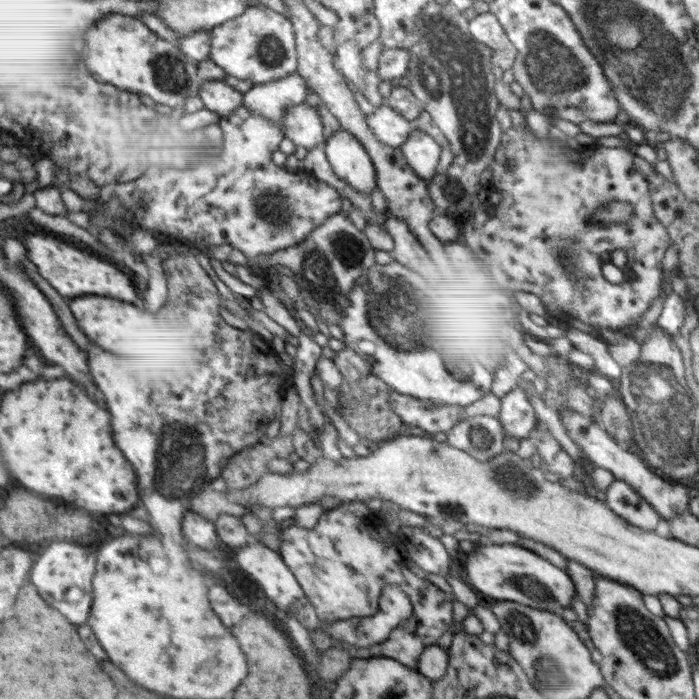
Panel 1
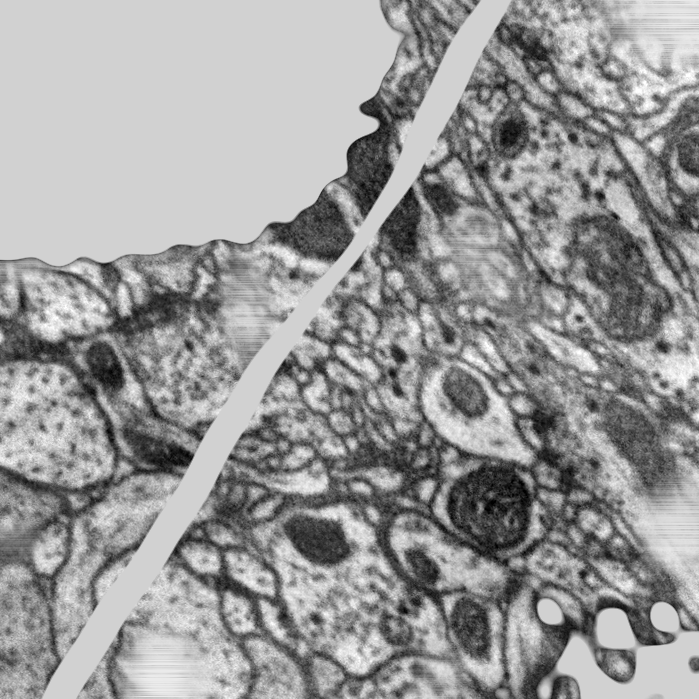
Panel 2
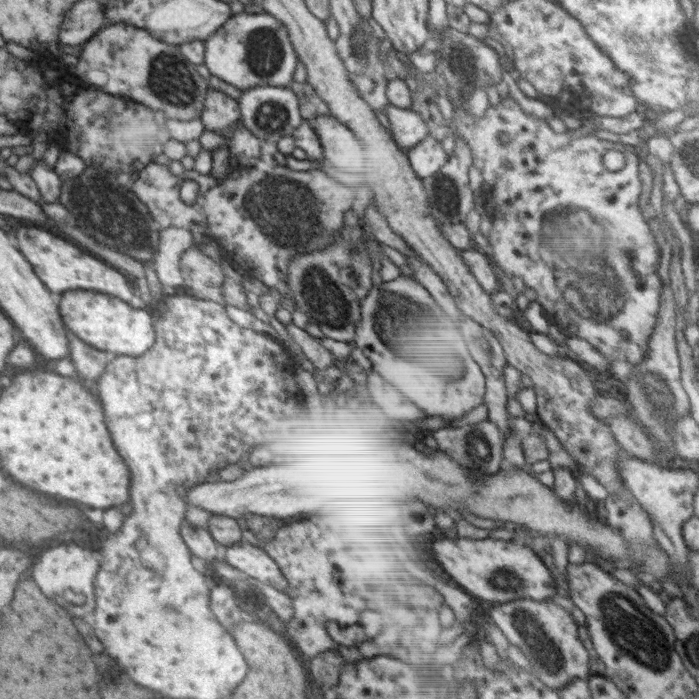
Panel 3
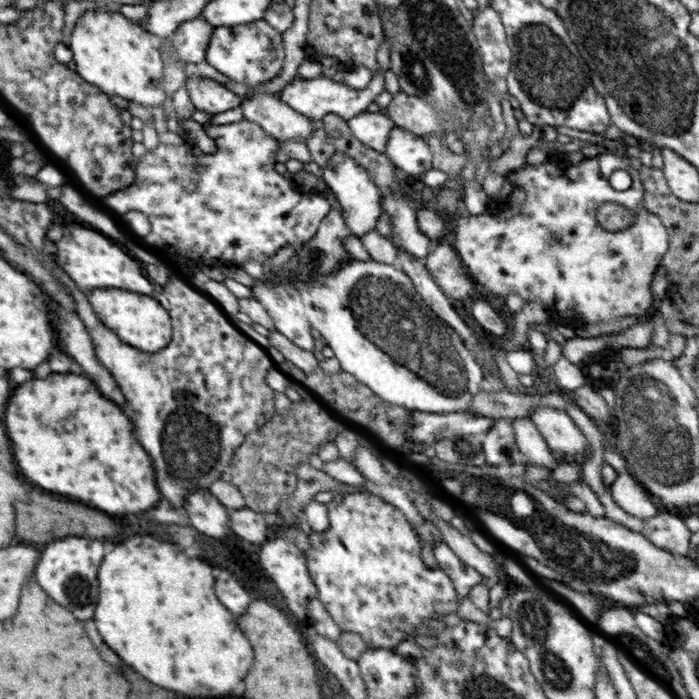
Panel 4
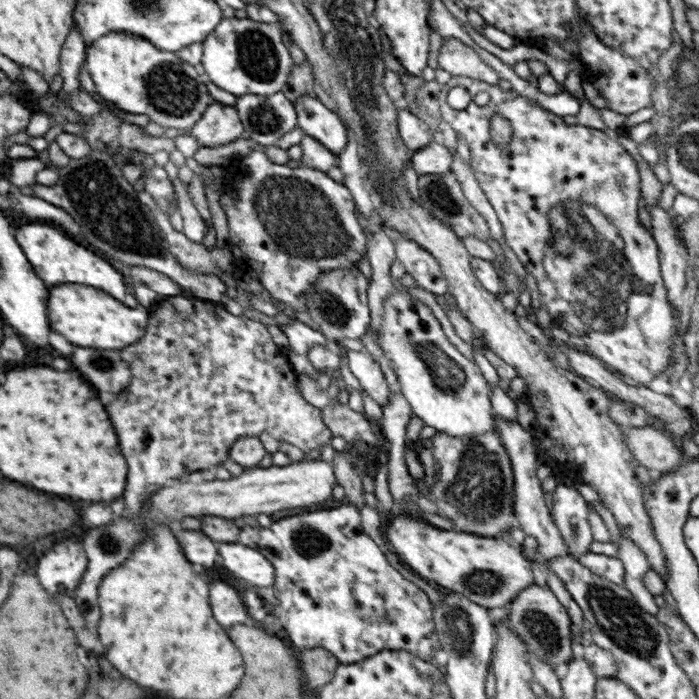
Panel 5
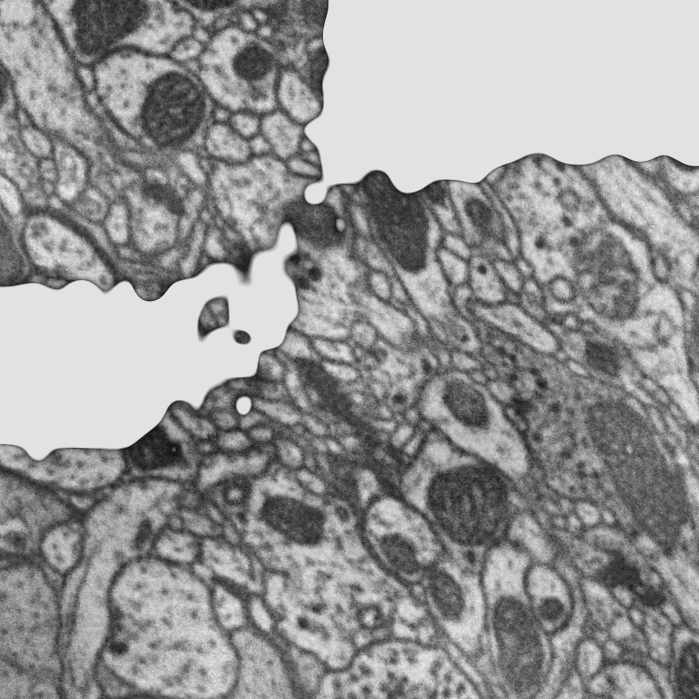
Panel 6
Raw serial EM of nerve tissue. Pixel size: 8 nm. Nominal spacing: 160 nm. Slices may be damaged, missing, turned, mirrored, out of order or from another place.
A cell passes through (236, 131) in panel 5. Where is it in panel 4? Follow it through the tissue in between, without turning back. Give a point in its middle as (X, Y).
(211, 97)

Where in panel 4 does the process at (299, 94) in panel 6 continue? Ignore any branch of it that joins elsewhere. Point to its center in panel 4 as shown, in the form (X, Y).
(362, 205)

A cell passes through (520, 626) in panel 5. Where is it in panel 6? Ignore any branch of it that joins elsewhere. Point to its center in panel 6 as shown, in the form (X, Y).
(549, 593)

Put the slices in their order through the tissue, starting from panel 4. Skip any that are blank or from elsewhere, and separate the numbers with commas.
4, 1, 3, 5, 2, 6

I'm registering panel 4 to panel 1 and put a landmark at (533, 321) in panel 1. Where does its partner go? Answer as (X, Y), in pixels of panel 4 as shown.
(525, 329)

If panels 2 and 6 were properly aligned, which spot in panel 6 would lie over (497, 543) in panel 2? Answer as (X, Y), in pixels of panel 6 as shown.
(480, 532)

